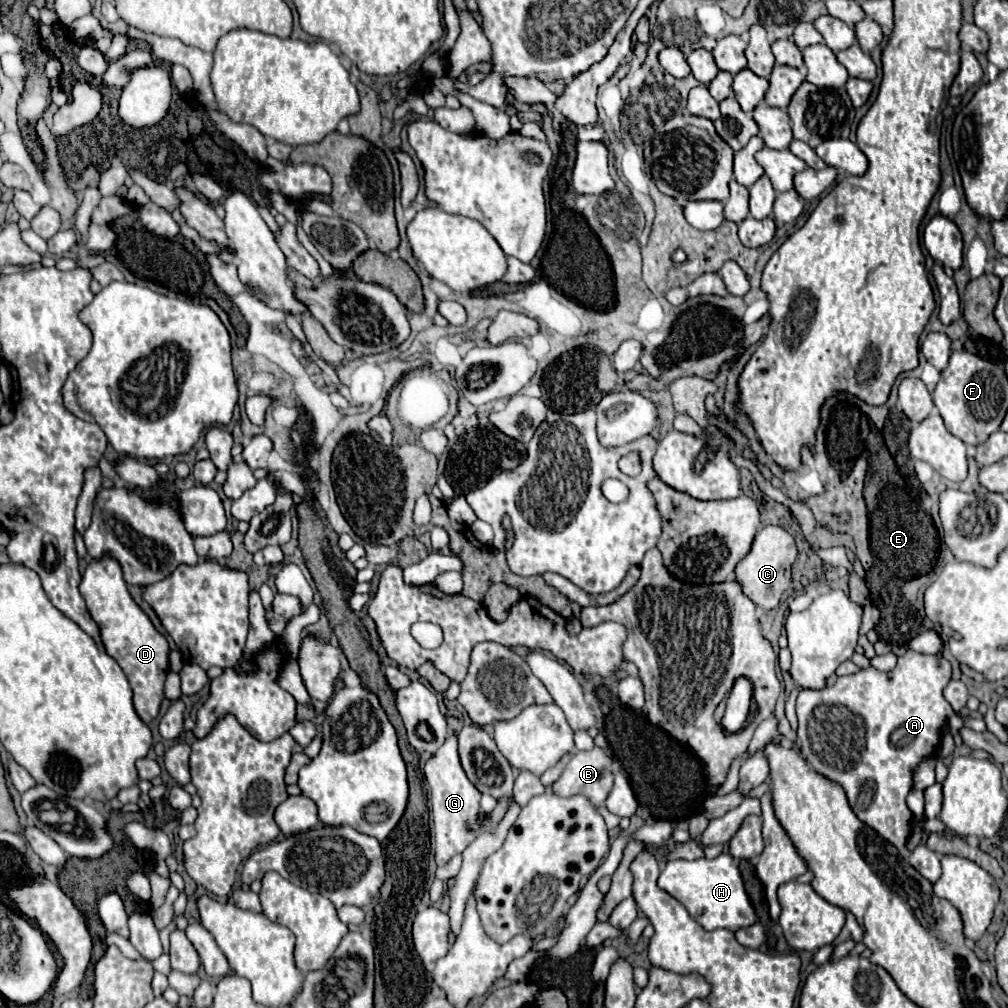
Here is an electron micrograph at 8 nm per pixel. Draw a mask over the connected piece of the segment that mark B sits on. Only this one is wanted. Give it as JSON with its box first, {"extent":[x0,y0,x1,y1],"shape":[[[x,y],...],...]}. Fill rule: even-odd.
{"extent":[552,747,612,805],"shape":[[[594,747],[592,751],[578,751],[564,767],[560,779],[552,783],[552,791],[560,797],[584,795],[592,805],[604,805],[612,789],[612,765],[608,755]]]}

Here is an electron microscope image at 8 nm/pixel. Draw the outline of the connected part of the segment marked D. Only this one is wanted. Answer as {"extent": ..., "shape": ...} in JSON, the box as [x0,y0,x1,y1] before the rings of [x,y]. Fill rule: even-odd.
{"extent":[80,557,170,723],"shape":[[[112,557],[88,563],[80,583],[80,595],[84,597],[86,609],[100,629],[100,641],[106,653],[118,661],[132,685],[136,713],[144,723],[150,723],[160,713],[160,705],[164,701],[164,681],[170,651],[166,637],[154,629],[148,615],[132,601],[122,577],[122,569]]]}

